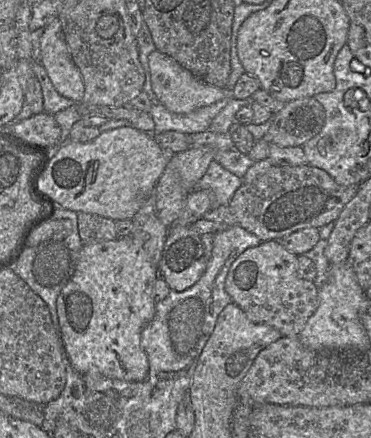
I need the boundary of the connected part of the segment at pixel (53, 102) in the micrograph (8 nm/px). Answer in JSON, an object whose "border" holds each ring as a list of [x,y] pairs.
{"border":[[[39,28],[30,33],[33,40],[34,51],[34,61],[31,57],[31,66],[41,85],[44,111],[51,115],[55,115],[57,112],[76,104],[76,102],[58,93],[58,91],[54,88],[44,66],[40,63],[40,38],[42,33],[43,28]]]}

